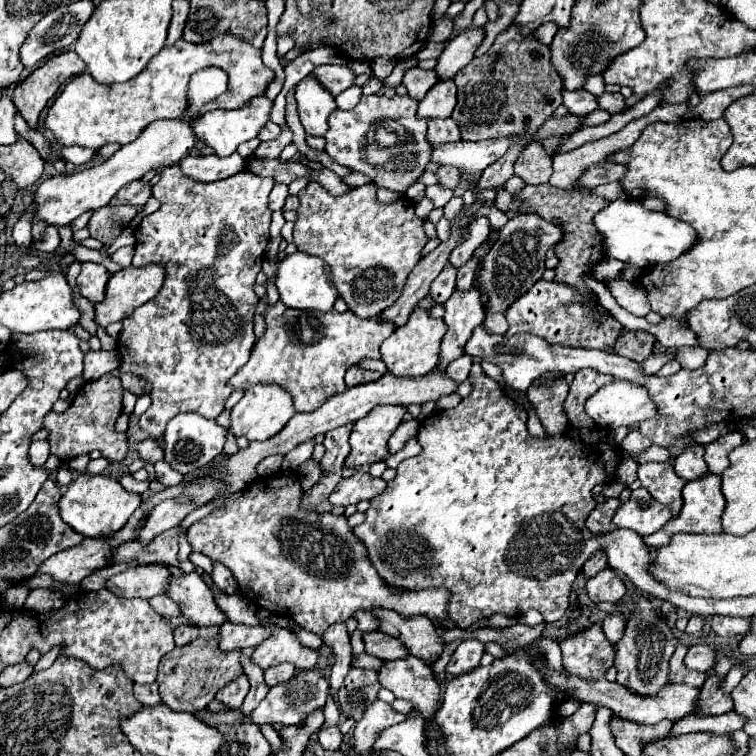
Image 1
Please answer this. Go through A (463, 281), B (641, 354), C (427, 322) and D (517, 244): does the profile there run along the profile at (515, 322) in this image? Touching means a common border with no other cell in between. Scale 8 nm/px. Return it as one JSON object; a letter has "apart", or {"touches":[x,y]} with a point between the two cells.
{"A":"apart","B":{"touches":[615,339]},"C":"apart","D":{"touches":[523,294]}}

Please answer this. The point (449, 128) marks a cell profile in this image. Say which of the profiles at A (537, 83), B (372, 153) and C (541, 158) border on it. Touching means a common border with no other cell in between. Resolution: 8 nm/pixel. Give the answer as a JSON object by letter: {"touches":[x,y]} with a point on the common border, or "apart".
{"A":{"touches":[457,127]},"B":{"touches":[426,135]},"C":"apart"}

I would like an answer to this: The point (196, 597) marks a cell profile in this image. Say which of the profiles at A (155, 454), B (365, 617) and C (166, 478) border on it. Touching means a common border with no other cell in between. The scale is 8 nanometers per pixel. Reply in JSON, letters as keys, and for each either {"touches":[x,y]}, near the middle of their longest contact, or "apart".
{"A":"apart","B":"apart","C":"apart"}

